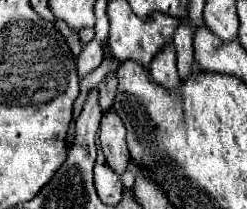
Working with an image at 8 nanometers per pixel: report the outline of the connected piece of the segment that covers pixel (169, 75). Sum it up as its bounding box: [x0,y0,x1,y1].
[150,41,180,87]

